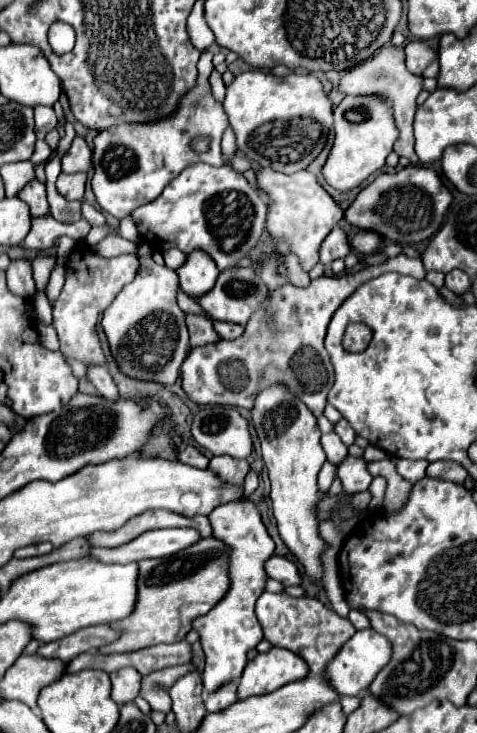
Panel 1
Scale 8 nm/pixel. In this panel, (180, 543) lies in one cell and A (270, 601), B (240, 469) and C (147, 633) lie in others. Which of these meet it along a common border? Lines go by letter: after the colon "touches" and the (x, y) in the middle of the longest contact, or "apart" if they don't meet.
A: apart
B: apart
C: touches (170, 554)

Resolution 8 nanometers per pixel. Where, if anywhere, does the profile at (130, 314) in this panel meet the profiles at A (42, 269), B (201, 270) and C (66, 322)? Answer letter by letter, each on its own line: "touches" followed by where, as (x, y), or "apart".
A: apart
B: touches (177, 277)
C: touches (125, 285)

